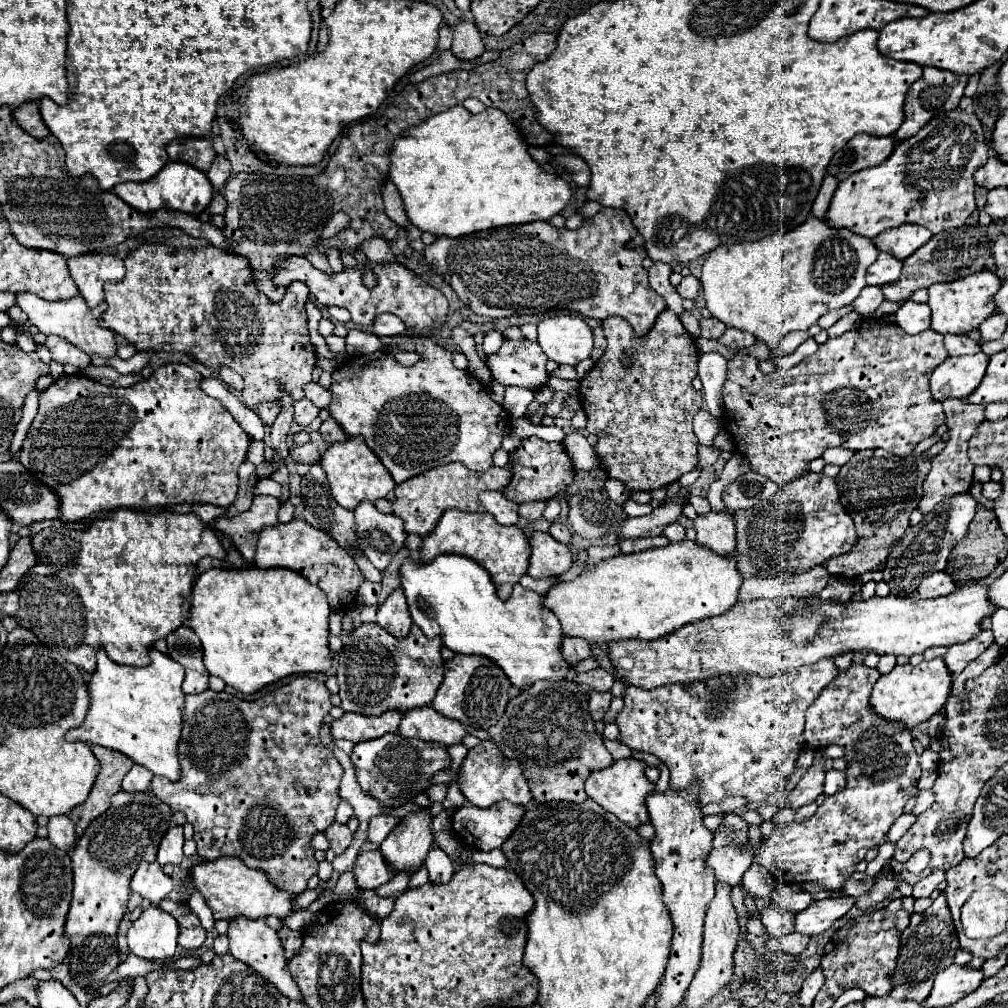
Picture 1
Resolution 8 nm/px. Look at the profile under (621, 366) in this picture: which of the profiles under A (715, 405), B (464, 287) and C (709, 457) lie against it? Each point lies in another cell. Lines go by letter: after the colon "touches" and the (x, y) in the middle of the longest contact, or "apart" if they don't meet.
A: touches (696, 364)
B: touches (631, 325)
C: touches (697, 455)

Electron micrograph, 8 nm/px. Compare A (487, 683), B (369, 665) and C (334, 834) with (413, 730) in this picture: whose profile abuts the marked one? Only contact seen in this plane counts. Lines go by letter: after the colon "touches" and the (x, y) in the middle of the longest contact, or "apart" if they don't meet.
A: touches (449, 717)
B: touches (417, 707)
C: apart

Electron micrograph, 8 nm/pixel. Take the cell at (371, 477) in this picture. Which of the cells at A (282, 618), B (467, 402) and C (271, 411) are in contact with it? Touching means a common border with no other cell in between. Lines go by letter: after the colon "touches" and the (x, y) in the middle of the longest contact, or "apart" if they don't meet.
A: apart
B: touches (376, 455)
C: apart

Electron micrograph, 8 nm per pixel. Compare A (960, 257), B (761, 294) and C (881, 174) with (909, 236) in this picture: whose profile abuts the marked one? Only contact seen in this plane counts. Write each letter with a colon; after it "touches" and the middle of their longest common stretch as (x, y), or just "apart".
A: touches (919, 247)
B: touches (875, 245)
C: touches (903, 224)

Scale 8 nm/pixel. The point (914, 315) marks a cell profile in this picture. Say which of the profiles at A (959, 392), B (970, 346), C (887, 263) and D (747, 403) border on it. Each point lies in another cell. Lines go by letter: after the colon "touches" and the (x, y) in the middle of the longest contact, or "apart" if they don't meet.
A: apart
B: apart
C: apart
D: touches (908, 332)

